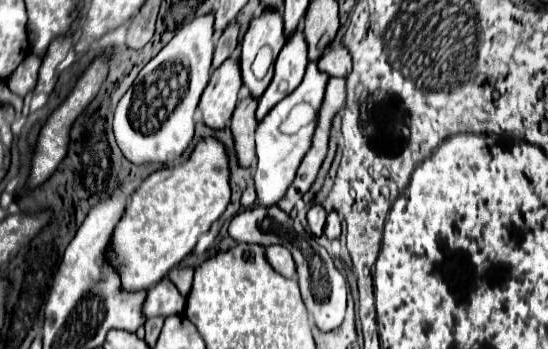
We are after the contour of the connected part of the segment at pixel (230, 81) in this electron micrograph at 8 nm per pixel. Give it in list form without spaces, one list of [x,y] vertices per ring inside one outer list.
[[[227,58],[221,68],[211,74],[211,80],[201,96],[201,118],[209,128],[225,128],[237,106],[237,94],[243,86],[239,58]]]

